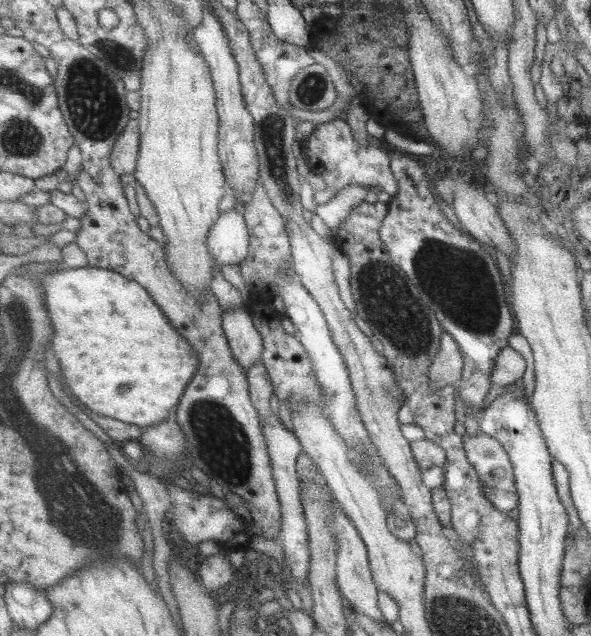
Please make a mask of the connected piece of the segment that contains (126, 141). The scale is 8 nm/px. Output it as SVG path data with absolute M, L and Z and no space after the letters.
M133 118L128 122L124 134L120 135L119 141L113 149L112 164L113 170L117 174L136 174L139 164L140 145L140 121Z

